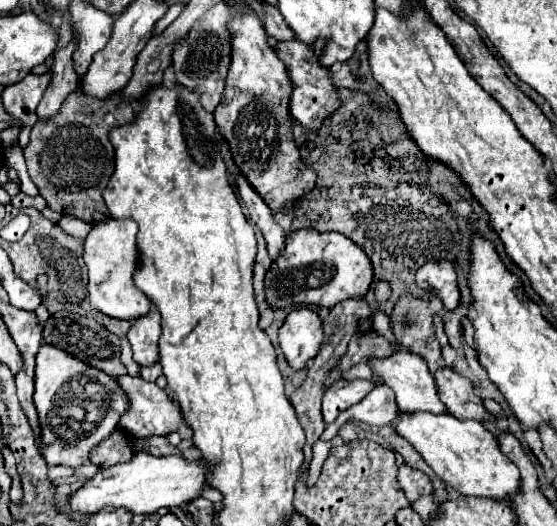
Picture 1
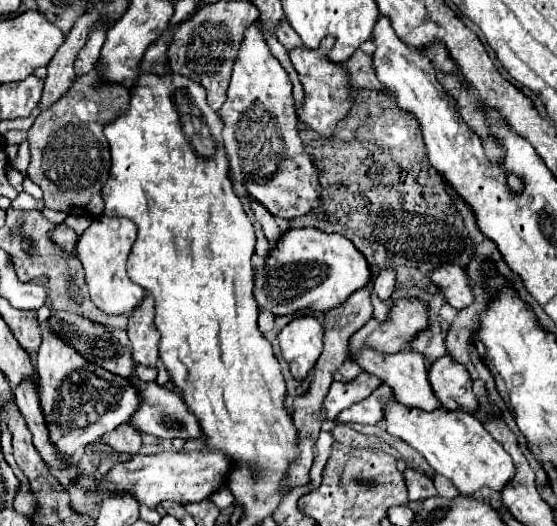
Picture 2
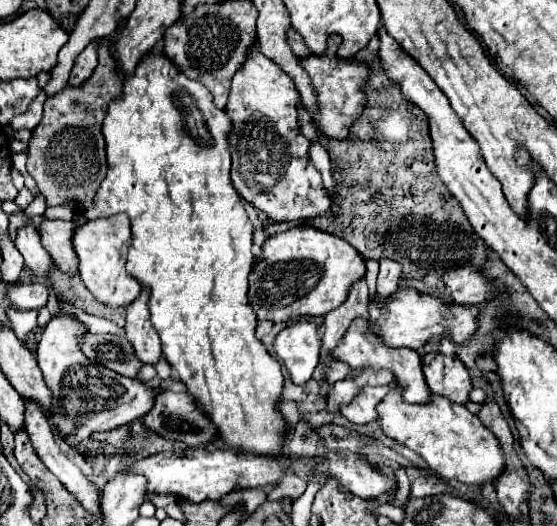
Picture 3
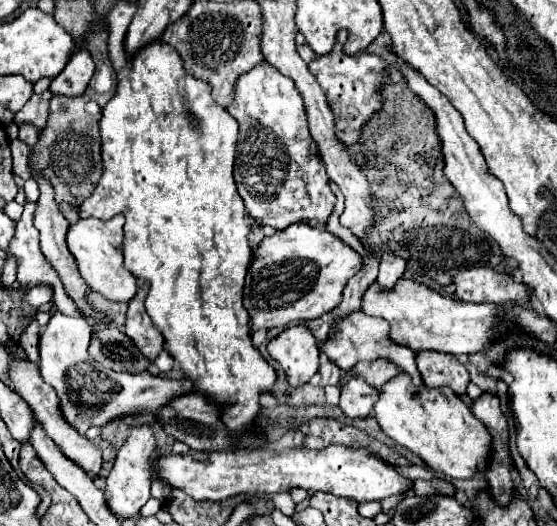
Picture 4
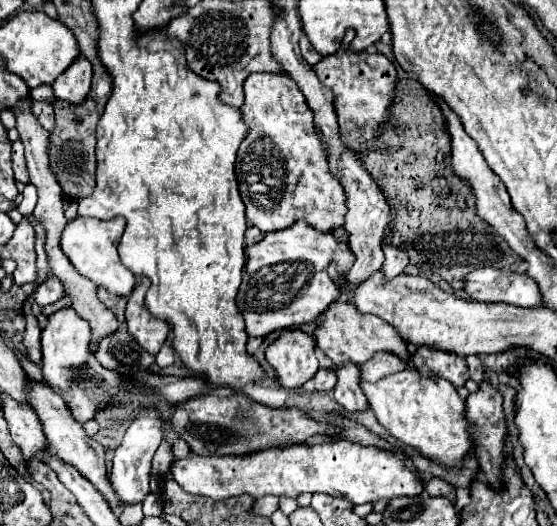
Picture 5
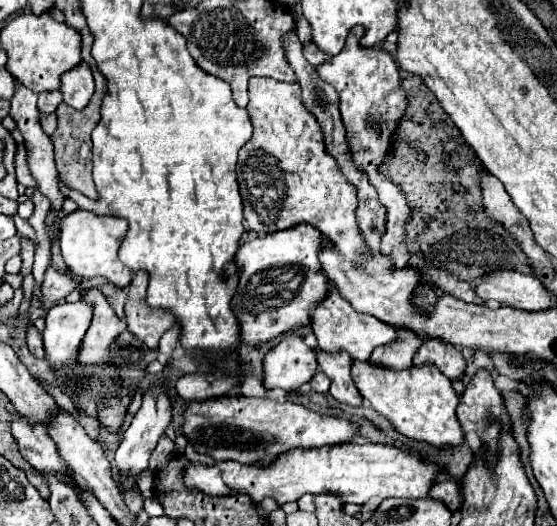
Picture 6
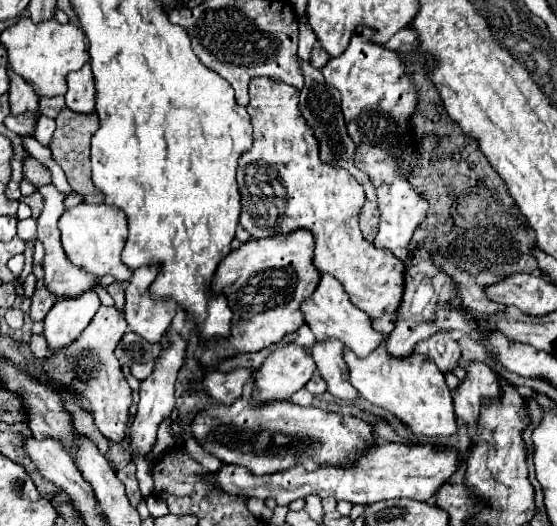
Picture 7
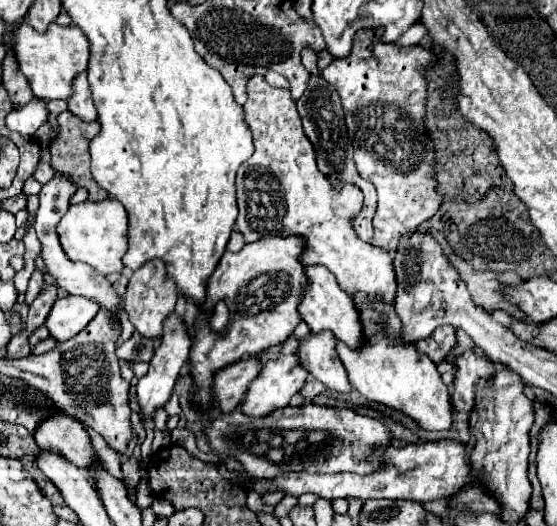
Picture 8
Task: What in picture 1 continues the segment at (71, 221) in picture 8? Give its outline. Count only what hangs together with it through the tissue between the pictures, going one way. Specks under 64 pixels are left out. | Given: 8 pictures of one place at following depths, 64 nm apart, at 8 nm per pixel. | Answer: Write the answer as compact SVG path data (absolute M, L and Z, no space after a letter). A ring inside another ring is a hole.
M108 218L92 226L84 240L82 254L88 268L88 294L90 304L106 316L118 320L136 320L150 310L150 300L134 286L132 274L136 268L136 222Z

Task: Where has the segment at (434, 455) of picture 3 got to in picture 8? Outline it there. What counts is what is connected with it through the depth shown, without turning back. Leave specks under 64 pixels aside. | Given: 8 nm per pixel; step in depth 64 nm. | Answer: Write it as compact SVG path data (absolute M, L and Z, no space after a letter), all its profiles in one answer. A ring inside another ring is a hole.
M366 294L352 296L354 306L362 318L362 330L366 330L366 346L350 350L344 342L338 342L338 356L348 372L350 384L368 400L396 408L414 418L424 430L450 430L452 406L448 388L442 382L434 362L426 354L418 354L414 344L398 342L402 322L388 302L366 302Z

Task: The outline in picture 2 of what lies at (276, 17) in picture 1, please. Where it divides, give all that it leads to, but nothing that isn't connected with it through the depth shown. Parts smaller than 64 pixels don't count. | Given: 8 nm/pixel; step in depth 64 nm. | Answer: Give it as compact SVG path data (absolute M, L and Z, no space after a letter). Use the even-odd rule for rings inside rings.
M288 22L280 24L280 28L278 28L276 36L278 36L278 42L280 42L286 50L292 50L292 48L302 46L302 40L300 40L300 38L298 38L298 34L288 26Z

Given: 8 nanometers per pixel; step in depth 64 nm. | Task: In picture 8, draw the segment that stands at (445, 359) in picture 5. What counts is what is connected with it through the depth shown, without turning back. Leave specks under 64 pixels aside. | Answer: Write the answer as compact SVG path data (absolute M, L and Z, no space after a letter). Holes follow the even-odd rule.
M440 326L438 330L434 330L434 334L430 334L430 338L416 342L416 350L432 358L434 362L442 362L452 352L454 346L456 346L456 336L452 326Z

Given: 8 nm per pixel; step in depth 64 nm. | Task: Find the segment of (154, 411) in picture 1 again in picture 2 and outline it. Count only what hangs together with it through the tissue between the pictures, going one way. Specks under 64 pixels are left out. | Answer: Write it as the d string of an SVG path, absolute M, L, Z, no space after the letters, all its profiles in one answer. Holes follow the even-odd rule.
M132 380L132 384L138 386L140 396L142 396L142 404L136 410L136 414L130 418L130 424L138 430L138 432L146 432L158 438L182 438L182 440L196 440L202 436L202 428L198 426L198 418L194 418L194 414L190 414L190 410L186 410L186 402L182 402L182 396L178 392L166 390L164 386L158 386L154 382L140 382L140 380Z

